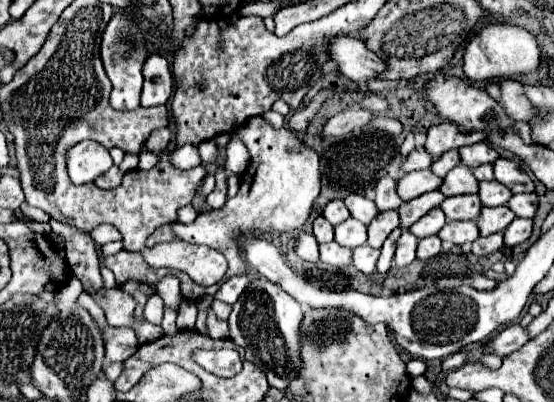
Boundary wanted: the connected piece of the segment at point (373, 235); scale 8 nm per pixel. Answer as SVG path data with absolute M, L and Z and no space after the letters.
M382 211L374 217L374 221L368 225L368 245L374 249L380 249L384 239L400 225L398 211Z

